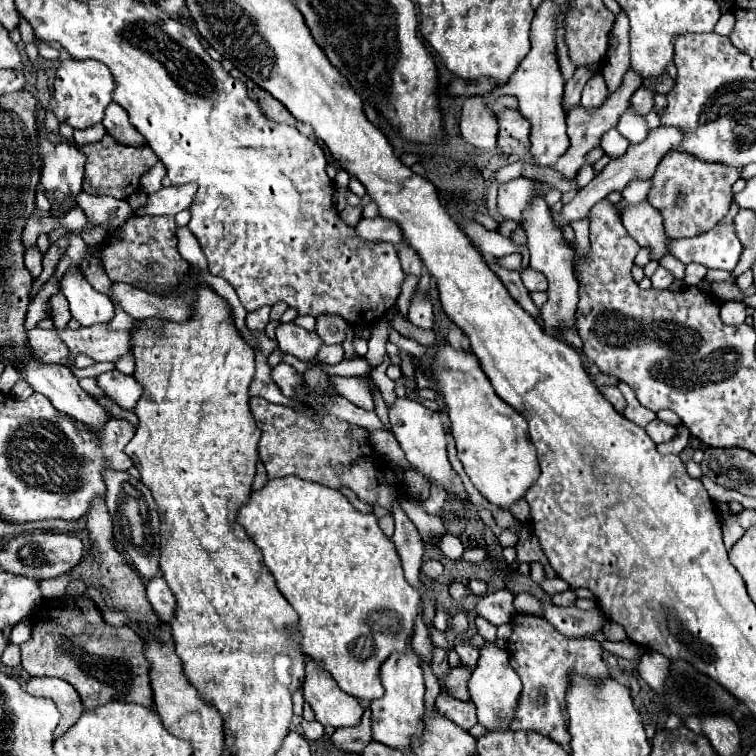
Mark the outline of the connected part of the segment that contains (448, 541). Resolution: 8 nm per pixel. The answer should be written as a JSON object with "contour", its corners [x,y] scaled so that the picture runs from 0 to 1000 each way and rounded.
{"contour":[[[589,708],[586,713],[583,713],[583,729],[594,737],[594,739],[599,739],[599,742],[607,742],[610,737],[612,737],[612,729],[615,729],[615,724],[612,724],[612,718],[602,710],[602,708]]]}

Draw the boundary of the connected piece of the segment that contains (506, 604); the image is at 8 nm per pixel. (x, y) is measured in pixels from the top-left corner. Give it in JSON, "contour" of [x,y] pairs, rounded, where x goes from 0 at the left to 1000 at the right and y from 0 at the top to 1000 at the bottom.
{"contour":[[[663,779],[663,782],[655,782],[655,784],[644,784],[644,787],[639,787],[631,795],[628,808],[631,808],[631,813],[642,816],[652,827],[673,824],[676,816],[681,813],[679,784],[671,782],[671,779]]]}

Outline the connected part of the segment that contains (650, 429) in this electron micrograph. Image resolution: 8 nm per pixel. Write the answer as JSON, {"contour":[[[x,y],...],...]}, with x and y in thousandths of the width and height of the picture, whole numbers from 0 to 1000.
{"contour":[[[872,554],[861,557],[861,560],[853,565],[853,570],[856,570],[856,575],[858,575],[866,586],[880,586],[880,583],[885,583],[885,581],[893,575],[893,565],[890,565],[890,562],[882,562],[882,560],[872,557]]]}

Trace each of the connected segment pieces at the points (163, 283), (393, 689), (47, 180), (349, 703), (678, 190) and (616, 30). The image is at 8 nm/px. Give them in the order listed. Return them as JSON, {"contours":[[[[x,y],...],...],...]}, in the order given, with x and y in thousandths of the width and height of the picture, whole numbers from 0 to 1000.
{"contours":[[[[176,284],[157,310],[147,311],[142,323],[135,324],[134,348],[142,366],[149,374],[173,374],[197,388],[224,390],[226,380],[231,382],[239,366],[250,361],[250,348],[234,332],[231,306],[234,298],[226,284],[213,287]]],[[[538,856],[533,864],[522,861],[501,882],[501,896],[504,896],[504,906],[509,911],[509,917],[507,917],[507,922],[501,922],[491,930],[493,978],[507,985],[515,985],[520,991],[538,993],[544,985],[544,978],[554,975],[554,970],[560,967],[562,898],[560,898],[557,872],[544,856]]],[[[75,189],[73,200],[65,202],[60,208],[60,218],[54,226],[54,247],[60,247],[62,261],[70,266],[89,266],[94,263],[99,269],[102,255],[107,253],[107,242],[110,242],[110,221],[112,221],[115,208],[107,202],[107,197],[97,189]]],[[[406,872],[406,896],[401,903],[401,922],[417,940],[425,959],[464,962],[472,959],[480,938],[470,922],[454,917],[438,893],[417,872]]],[[[882,202],[861,237],[861,255],[856,261],[858,269],[877,284],[880,308],[890,316],[901,316],[943,303],[967,274],[967,247],[975,237],[980,237],[980,224],[983,221],[927,213],[914,202]]],[[[821,15],[808,38],[803,81],[795,91],[806,123],[813,123],[819,118],[829,91],[832,91],[832,25]]]]}

